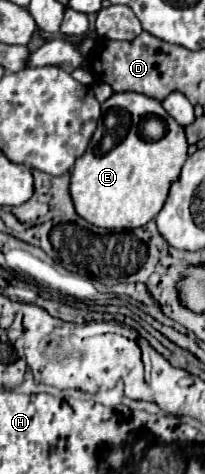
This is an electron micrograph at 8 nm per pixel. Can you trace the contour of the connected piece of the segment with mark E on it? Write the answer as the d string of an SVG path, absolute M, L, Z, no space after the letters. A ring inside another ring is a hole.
M116 93L114 97L102 103L102 119L96 129L96 135L92 137L86 153L76 159L76 165L72 169L70 193L74 199L76 213L96 227L136 229L136 227L146 225L162 209L168 197L170 185L178 179L186 157L188 157L188 141L184 135L184 127L180 127L164 111L160 101L140 95L140 93ZM152 119L154 121L158 119L162 123L160 133L146 131L146 123Z

